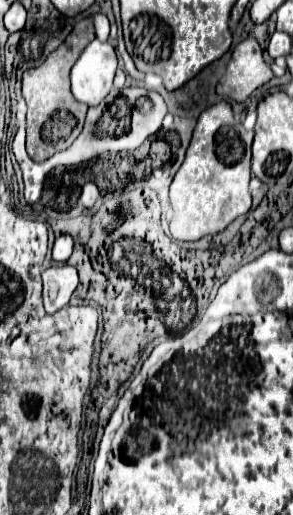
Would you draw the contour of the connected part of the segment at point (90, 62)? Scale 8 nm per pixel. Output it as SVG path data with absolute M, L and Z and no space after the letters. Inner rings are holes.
M95 38L71 68L73 96L87 106L97 106L109 94L115 70L117 54L113 46Z

